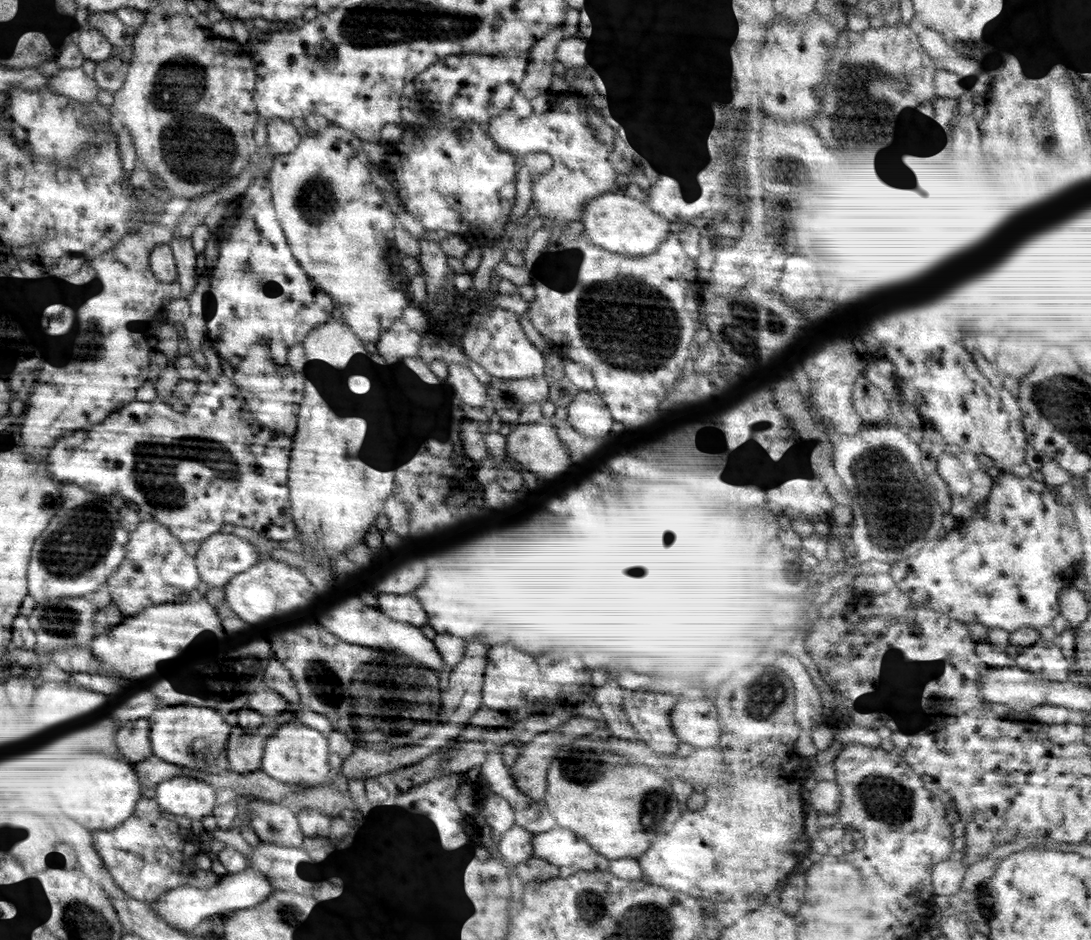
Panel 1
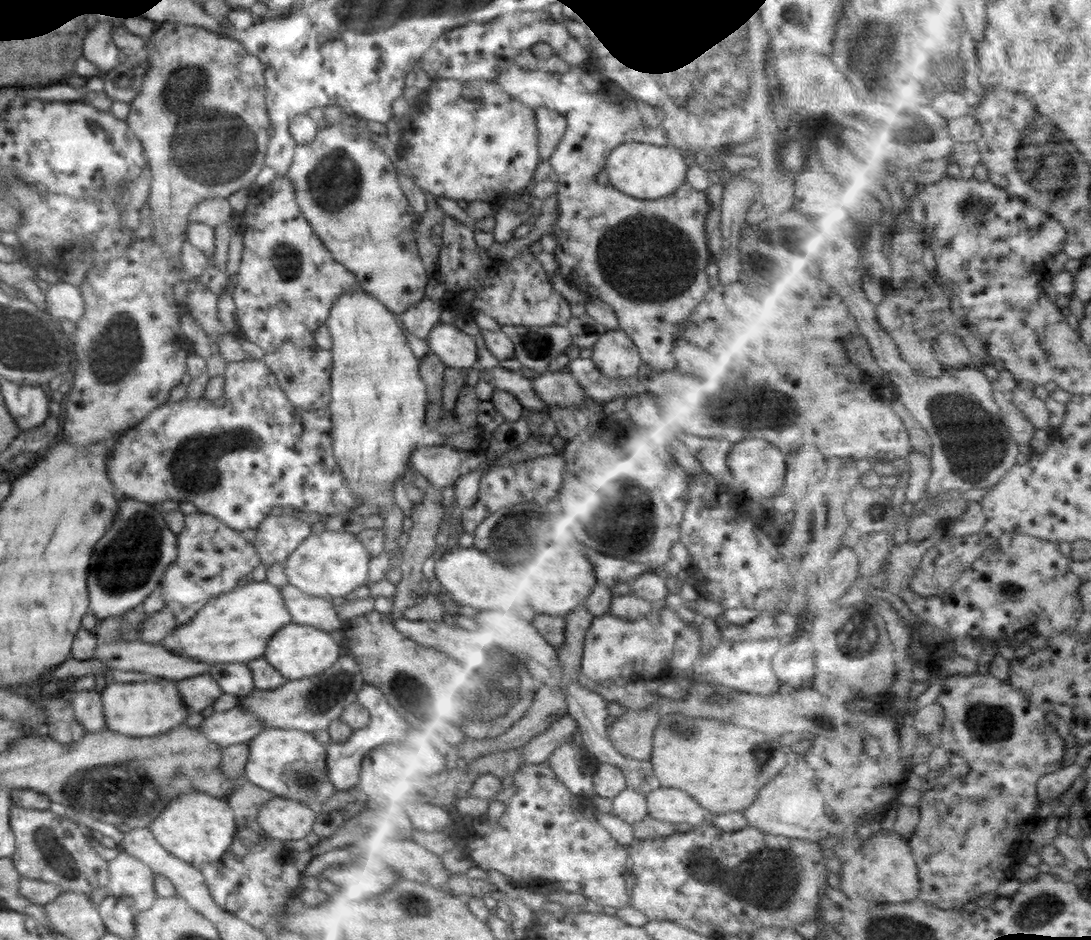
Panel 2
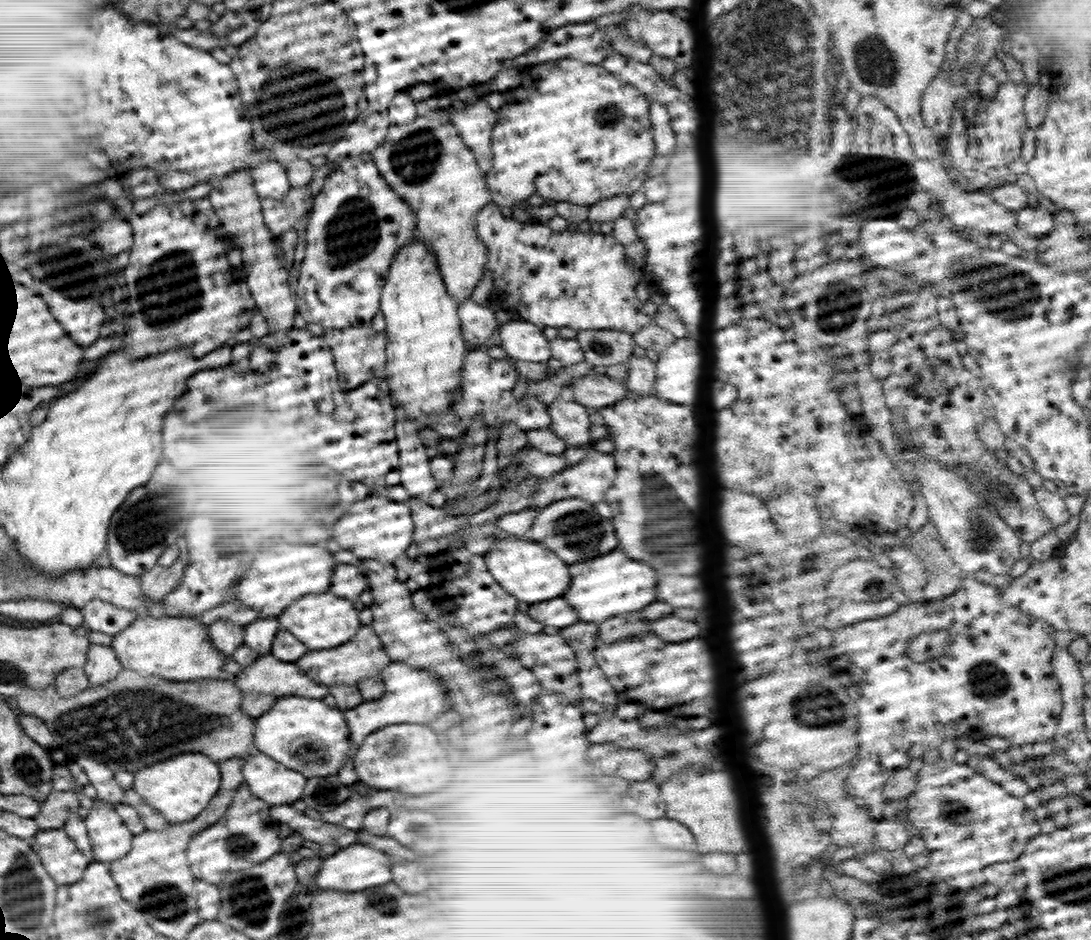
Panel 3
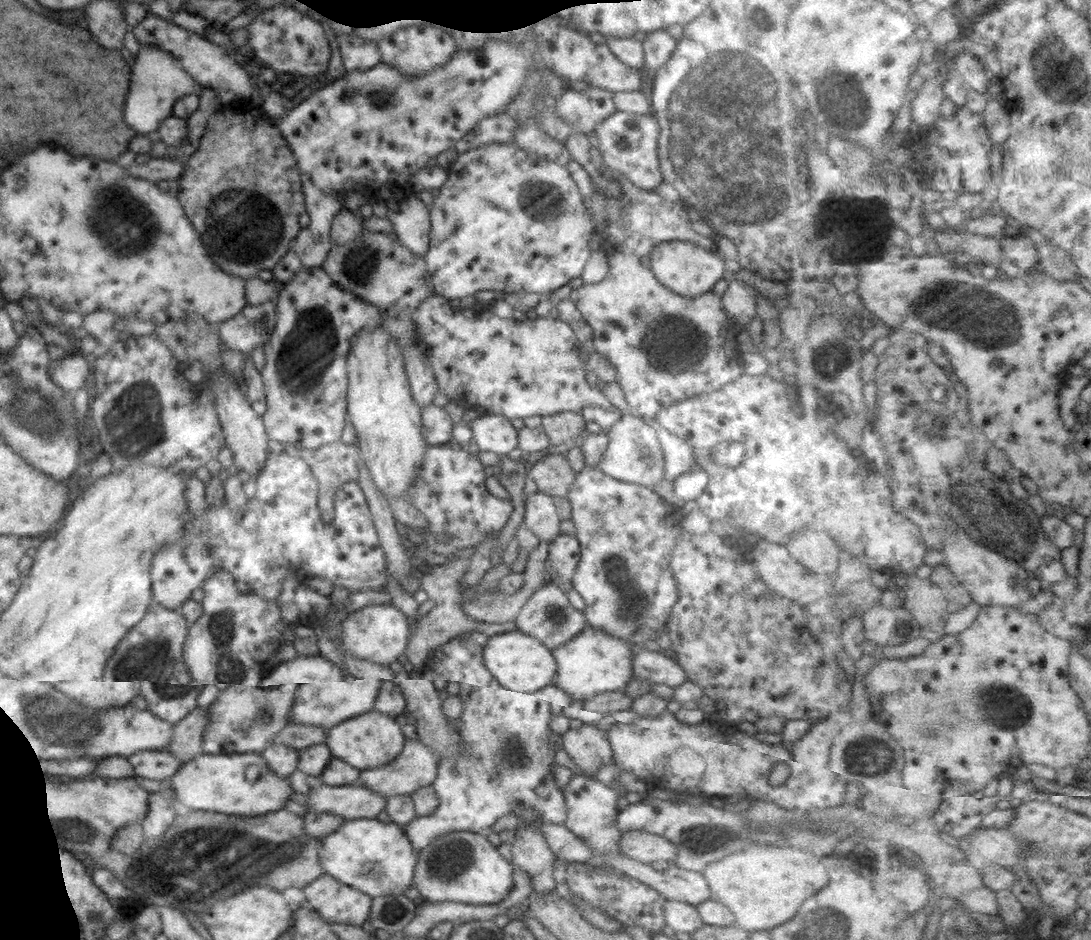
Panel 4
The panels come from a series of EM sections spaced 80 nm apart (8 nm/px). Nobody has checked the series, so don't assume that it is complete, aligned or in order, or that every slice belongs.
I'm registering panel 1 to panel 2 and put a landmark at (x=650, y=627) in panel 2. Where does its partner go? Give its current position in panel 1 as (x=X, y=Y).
(x=556, y=660)

